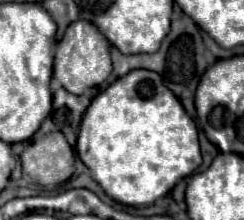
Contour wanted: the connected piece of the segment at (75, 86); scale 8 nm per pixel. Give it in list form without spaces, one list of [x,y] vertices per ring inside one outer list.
[[[74,21],[68,29],[64,39],[58,43],[56,59],[54,59],[54,79],[60,81],[64,89],[74,95],[82,95],[86,89],[96,87],[108,79],[112,73],[112,59],[110,59],[110,43],[104,33],[90,21]]]

